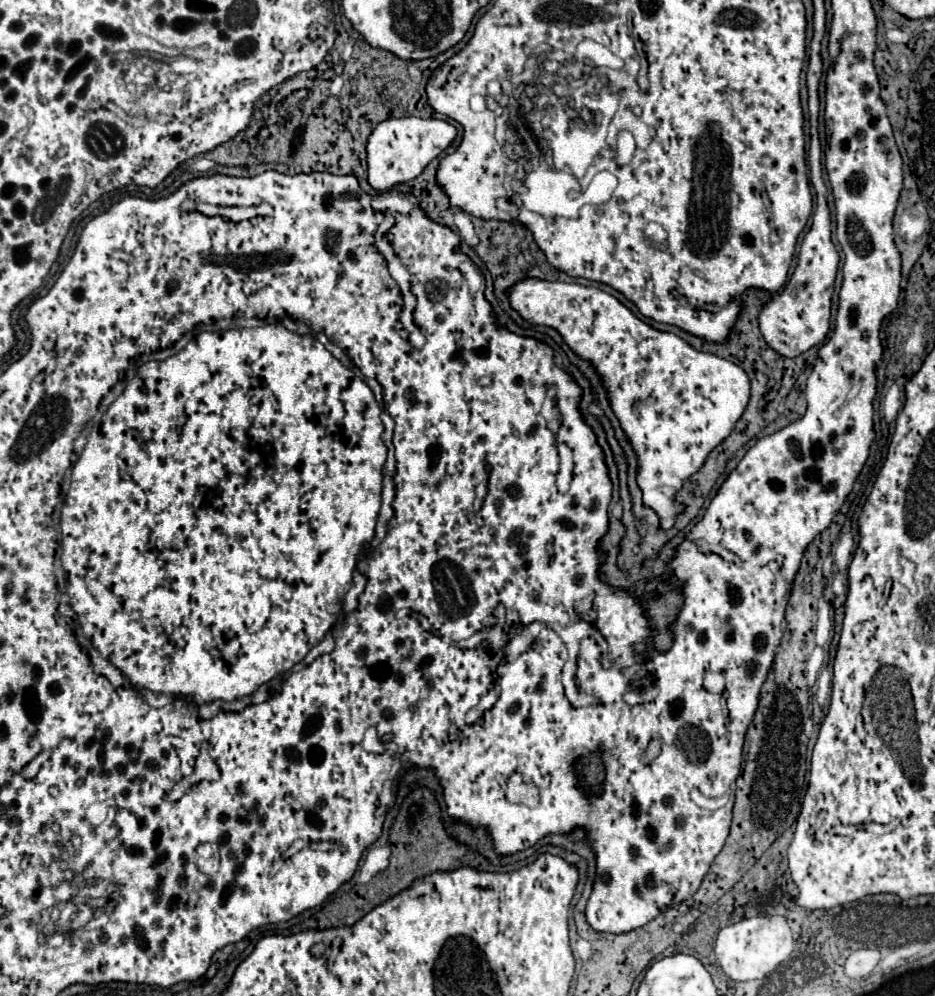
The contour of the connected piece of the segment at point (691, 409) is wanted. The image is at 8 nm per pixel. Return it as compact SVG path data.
M564 338L568 346L582 358L594 362L598 374L604 376L612 410L618 416L624 432L628 434L638 454L638 486L644 494L644 504L654 508L660 516L662 528L672 528L674 516L682 512L682 506L674 504L676 490L704 464L712 448L716 448L734 428L742 416L748 398L750 382L744 370L734 362L718 358L708 352L692 348L682 338Z

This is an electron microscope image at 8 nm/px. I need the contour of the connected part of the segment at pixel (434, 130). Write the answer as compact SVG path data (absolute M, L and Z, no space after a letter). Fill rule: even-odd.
M390 118L374 128L368 138L368 182L376 190L388 190L394 184L414 180L434 158L438 158L456 140L456 128L435 118Z

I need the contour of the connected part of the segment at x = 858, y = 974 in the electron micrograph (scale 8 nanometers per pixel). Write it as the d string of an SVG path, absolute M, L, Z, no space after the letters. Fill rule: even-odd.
M852 952L844 964L846 976L856 978L856 980L864 978L874 970L878 960L880 960L878 952Z

